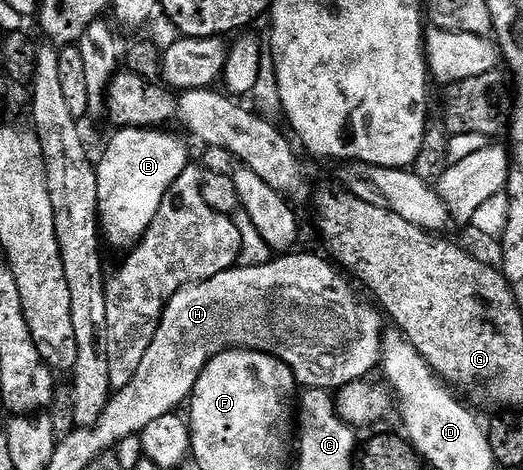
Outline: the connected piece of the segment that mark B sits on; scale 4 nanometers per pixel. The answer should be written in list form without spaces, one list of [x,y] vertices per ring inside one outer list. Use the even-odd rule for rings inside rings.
[[[120,128],[96,164],[101,231],[118,248],[129,250],[152,226],[169,188],[192,164],[186,144],[170,130]]]

